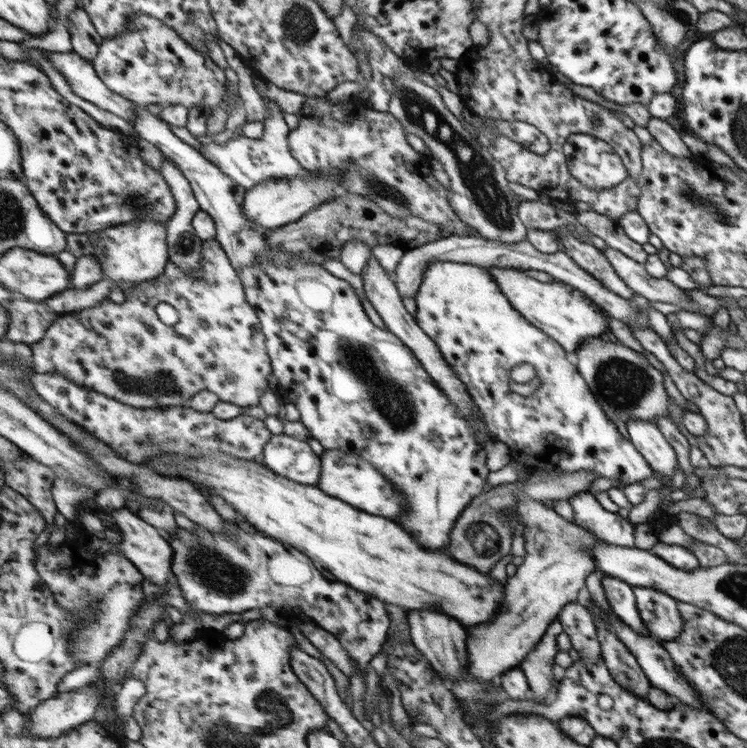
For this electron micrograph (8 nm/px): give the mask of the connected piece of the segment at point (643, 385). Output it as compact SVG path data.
M590 337L576 349L577 369L586 384L599 399L600 405L612 421L644 420L656 424L658 417L668 417L670 396L663 384L663 370L654 368L646 356L622 343L614 343L600 337Z

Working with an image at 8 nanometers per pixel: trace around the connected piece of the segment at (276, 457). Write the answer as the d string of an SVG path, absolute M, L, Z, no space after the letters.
M277 434L266 445L264 455L266 465L292 481L316 486L320 479L321 457L310 449L307 441Z

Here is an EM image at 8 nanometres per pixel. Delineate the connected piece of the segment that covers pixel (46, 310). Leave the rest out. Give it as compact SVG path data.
M17 296L12 300L4 301L4 305L10 309L10 319L12 319L7 338L10 341L33 345L44 340L54 320L60 317L60 313L46 301L35 304L26 300Z

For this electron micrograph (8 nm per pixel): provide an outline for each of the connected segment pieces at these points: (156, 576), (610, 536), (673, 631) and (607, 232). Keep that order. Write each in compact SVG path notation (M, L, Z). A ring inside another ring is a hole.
M128 508L120 509L109 513L116 521L124 541L121 542L121 554L124 554L132 562L139 566L140 570L152 582L158 584L167 584L170 576L175 575L173 566L175 563L175 549L170 541L162 536L161 529L149 524L138 514L134 514Z
M584 491L577 493L570 500L574 509L575 524L592 532L602 543L633 548L634 528L629 520L616 514L606 512L592 494Z
M633 586L632 590L635 594L640 619L645 628L650 630L652 636L655 636L658 640L674 640L674 638L680 637L685 628L685 623L679 610L680 600L652 587Z
M594 210L580 211L574 215L574 218L591 233L602 238L608 247L628 255L628 258L632 258L640 264L647 261L649 254L642 249L642 245L628 238L616 220L606 216L606 214L598 214Z

